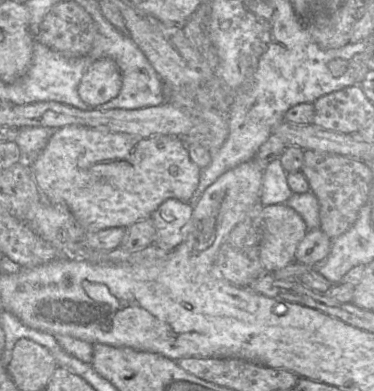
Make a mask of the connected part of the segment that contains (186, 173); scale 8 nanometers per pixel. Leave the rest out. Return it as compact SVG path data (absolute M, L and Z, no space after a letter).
M67 126L55 130L45 148L31 162L30 168L45 200L53 205L66 206L89 233L114 227L128 228L151 217L169 198L190 202L202 171L190 159L187 145L178 136L162 134L142 137L84 126Z

